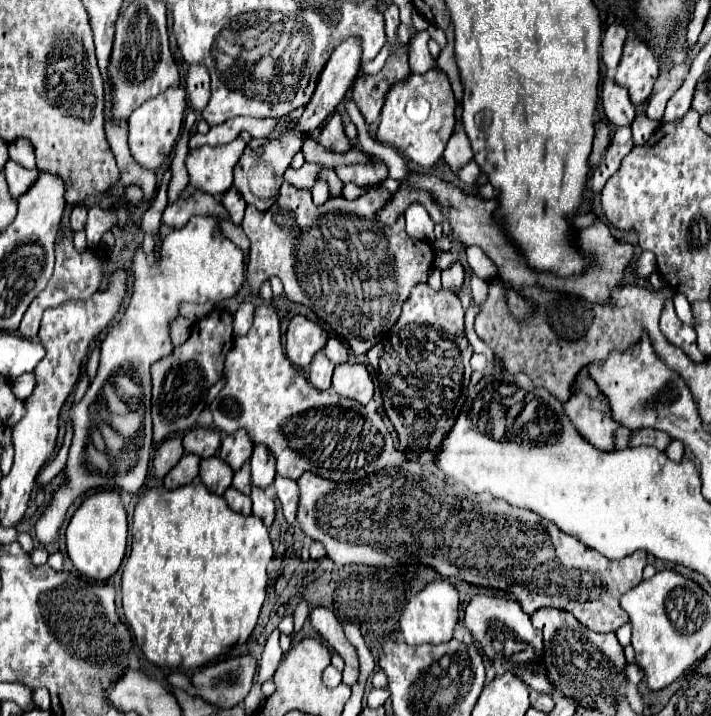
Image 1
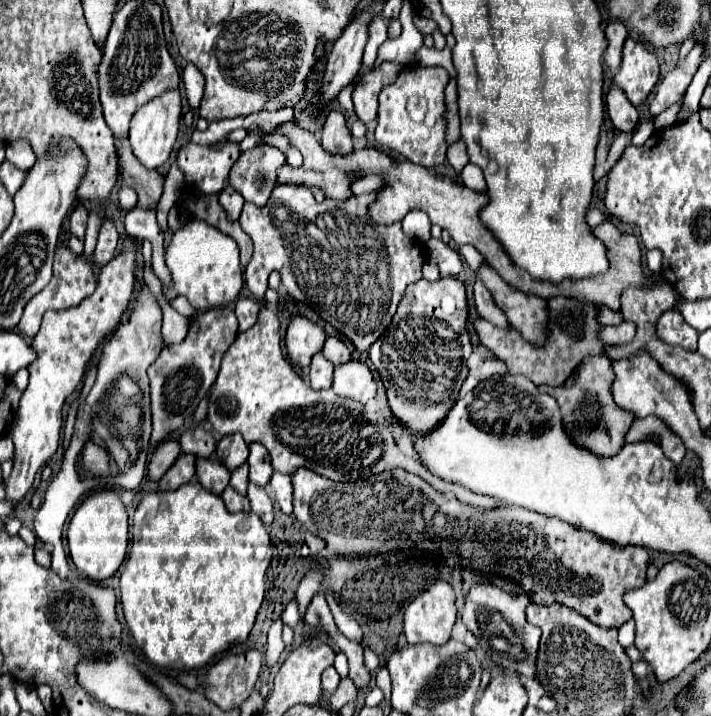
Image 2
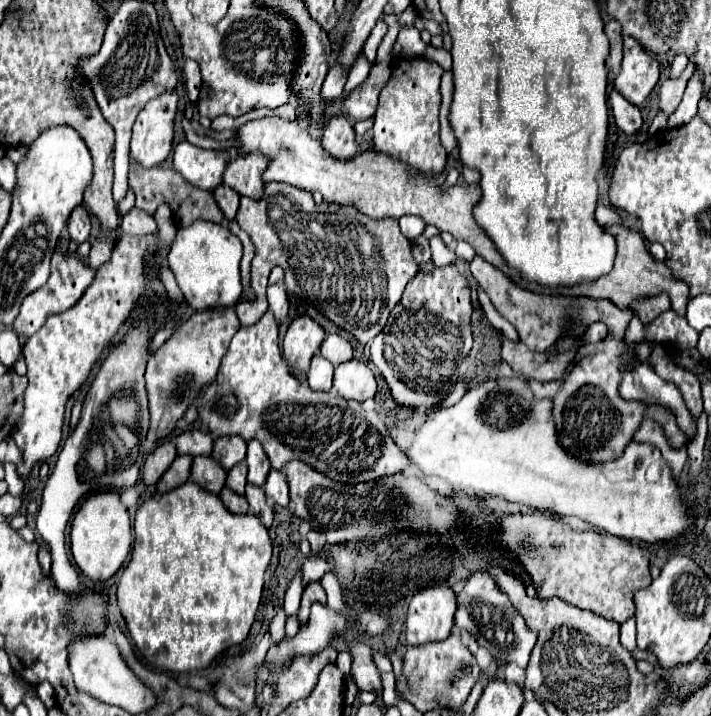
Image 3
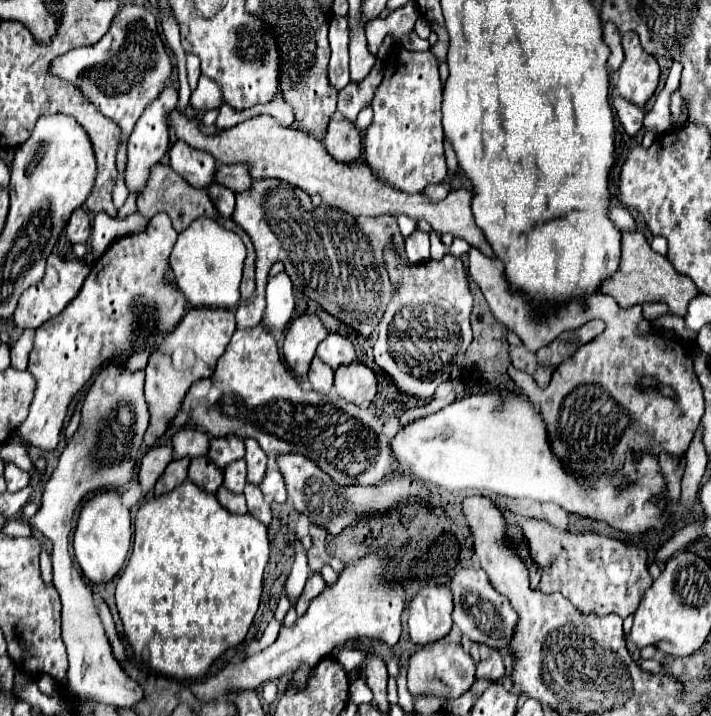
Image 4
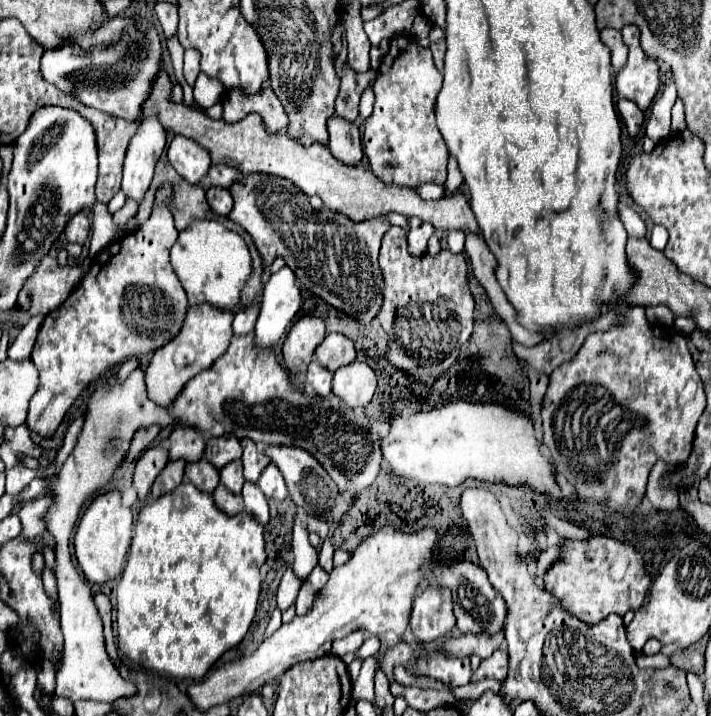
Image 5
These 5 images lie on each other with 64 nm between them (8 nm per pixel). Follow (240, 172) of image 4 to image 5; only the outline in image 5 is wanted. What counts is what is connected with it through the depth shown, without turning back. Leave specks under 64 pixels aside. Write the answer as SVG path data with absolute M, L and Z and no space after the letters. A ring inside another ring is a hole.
M212 166L204 178L204 182L208 186L222 186L222 188L228 188L234 180L240 180L242 174L240 170L236 168L230 168L230 166Z

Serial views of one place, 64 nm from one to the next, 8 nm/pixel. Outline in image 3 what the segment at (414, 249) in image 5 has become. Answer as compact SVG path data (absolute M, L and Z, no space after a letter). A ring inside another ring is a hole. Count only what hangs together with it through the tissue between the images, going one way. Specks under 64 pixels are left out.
M418 236L414 242L412 242L412 256L418 264L424 264L424 262L430 262L430 248L428 248L428 238L426 236Z

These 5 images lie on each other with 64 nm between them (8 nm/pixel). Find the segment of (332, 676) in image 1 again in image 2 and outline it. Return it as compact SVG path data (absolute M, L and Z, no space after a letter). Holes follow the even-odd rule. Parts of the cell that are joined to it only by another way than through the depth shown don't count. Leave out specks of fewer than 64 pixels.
M328 666L322 674L322 694L324 694L324 698L332 696L336 692L338 684L340 684L340 674L336 672L334 666Z

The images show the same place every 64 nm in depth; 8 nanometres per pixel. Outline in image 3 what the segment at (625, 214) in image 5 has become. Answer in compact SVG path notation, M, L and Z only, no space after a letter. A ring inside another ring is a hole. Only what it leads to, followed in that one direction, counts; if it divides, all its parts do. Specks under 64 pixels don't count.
M600 204L596 210L596 220L602 224L622 224L622 216L614 206Z

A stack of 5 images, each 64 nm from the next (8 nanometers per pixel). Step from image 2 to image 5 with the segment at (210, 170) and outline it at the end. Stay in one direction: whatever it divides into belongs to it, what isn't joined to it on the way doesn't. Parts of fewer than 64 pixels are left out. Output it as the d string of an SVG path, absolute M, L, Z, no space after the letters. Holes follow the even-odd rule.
M174 136L174 140L170 142L168 162L176 168L176 172L182 178L194 184L200 184L200 180L204 178L204 174L212 164L208 158L208 152L184 136Z

